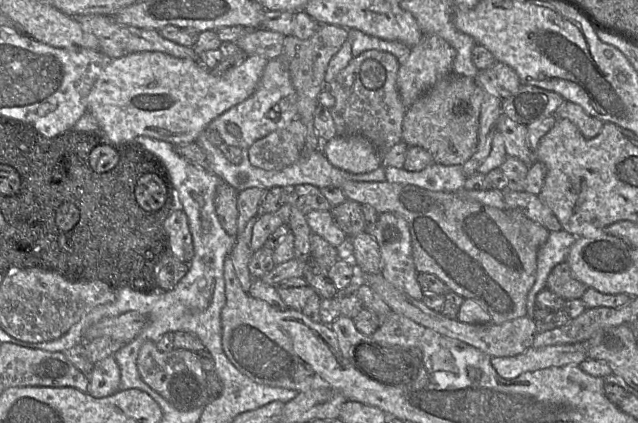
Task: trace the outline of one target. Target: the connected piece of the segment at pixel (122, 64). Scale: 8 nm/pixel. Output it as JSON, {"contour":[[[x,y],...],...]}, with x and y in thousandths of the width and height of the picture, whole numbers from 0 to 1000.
{"contour":[[[232,121],[172,142],[138,229],[138,265],[152,281],[160,314],[180,340],[216,322],[287,343],[307,336],[323,300],[401,213],[420,139],[389,130],[350,177],[332,177],[310,142]]]}

